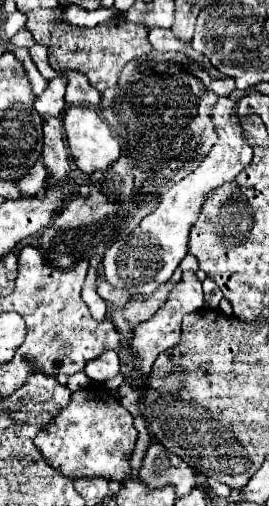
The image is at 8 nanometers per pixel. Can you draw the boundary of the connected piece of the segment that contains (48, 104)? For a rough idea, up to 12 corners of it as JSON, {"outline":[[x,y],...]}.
{"outline":[[65,77],[49,81],[35,99],[43,119],[59,117],[65,109]]}

